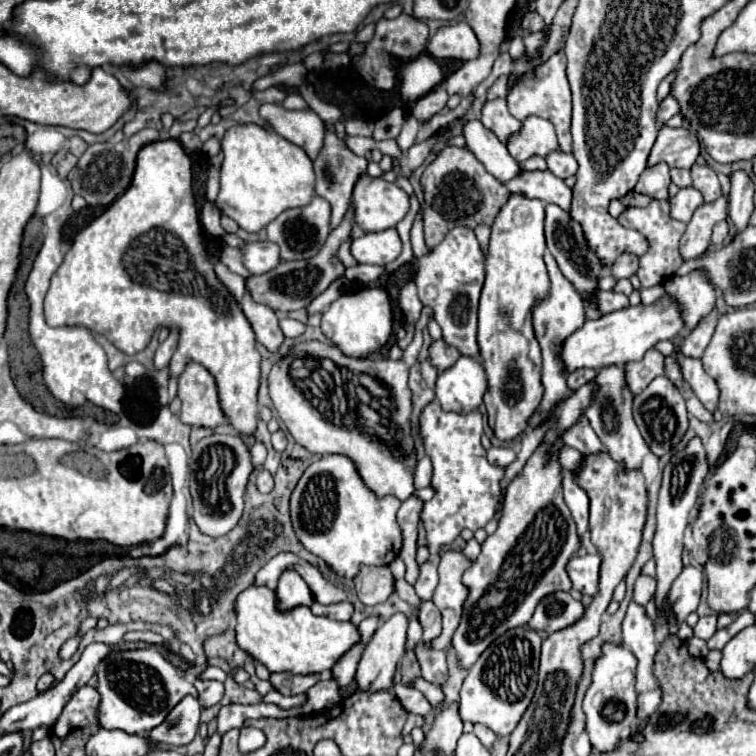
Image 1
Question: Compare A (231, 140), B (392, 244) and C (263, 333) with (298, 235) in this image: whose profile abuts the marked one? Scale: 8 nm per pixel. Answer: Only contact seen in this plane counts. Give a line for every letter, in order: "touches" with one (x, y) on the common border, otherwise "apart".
A: touches (289, 208)
B: apart
C: apart

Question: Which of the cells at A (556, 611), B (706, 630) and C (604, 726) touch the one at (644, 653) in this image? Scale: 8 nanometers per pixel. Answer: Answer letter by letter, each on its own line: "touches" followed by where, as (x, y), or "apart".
A: apart
B: apart
C: touches (636, 665)

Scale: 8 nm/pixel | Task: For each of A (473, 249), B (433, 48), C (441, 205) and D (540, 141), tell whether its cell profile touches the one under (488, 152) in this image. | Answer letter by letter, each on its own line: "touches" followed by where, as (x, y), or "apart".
A: apart
B: apart
C: touches (484, 166)
D: touches (511, 155)

